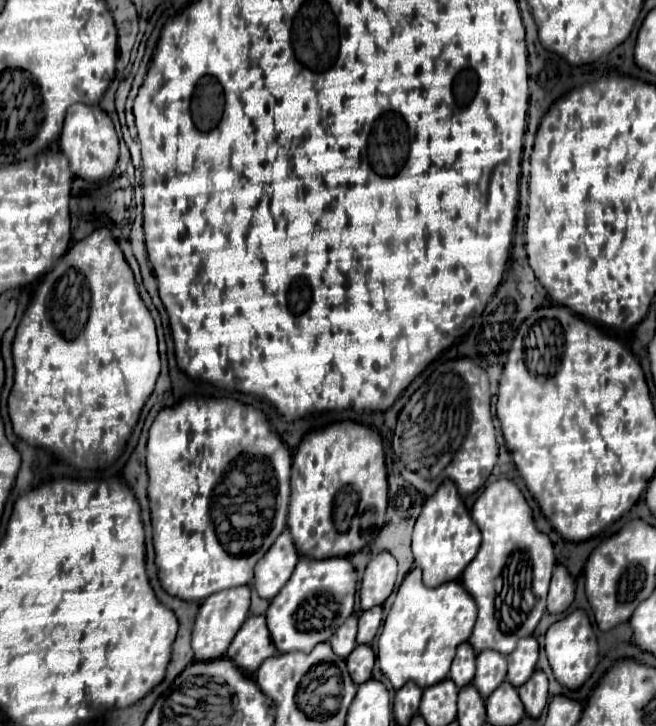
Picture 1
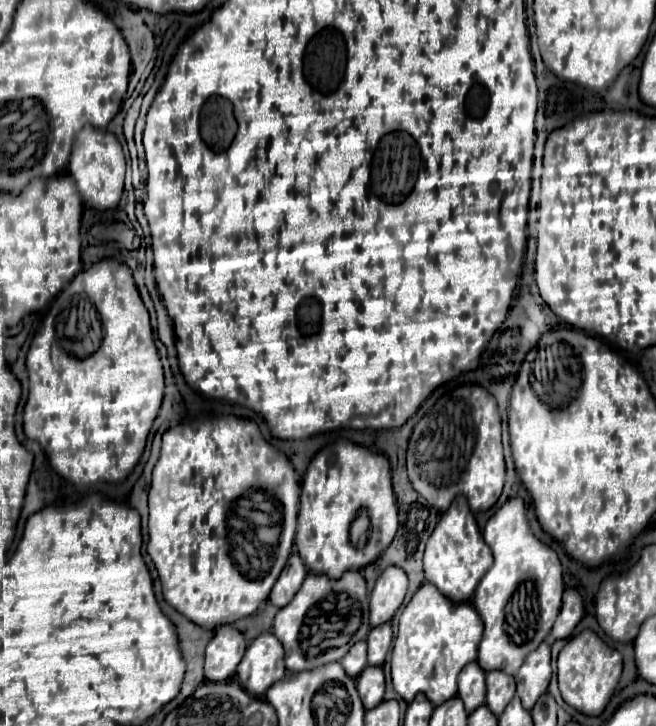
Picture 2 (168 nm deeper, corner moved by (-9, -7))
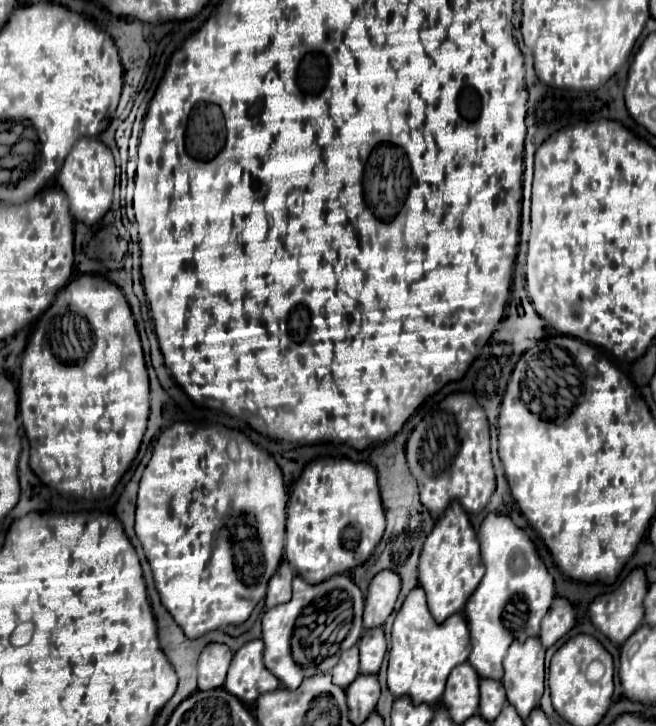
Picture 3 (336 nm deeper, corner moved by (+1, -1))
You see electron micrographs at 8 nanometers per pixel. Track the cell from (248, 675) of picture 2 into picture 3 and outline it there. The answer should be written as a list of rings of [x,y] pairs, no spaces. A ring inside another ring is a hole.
[[[246,642],[232,658],[224,688],[238,696],[244,704],[252,706],[262,692],[276,690],[280,680],[264,666],[264,642]]]

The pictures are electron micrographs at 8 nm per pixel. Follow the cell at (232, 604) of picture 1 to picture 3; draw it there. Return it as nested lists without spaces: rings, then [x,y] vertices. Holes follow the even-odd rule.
[[[210,642],[198,658],[198,688],[220,688],[232,660],[232,650],[226,644]]]

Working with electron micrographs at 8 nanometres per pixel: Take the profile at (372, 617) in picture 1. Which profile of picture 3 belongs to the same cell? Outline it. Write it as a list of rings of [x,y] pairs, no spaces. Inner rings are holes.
[[[382,628],[366,630],[358,642],[360,646],[360,672],[362,674],[378,674],[380,664],[386,654],[386,640]]]

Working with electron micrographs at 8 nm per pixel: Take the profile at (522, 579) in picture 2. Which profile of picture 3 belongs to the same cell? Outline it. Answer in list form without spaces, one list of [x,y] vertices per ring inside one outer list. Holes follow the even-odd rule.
[[[490,512],[478,530],[478,542],[486,572],[464,608],[472,642],[468,662],[480,678],[492,676],[500,680],[504,676],[502,660],[508,646],[514,640],[524,642],[528,636],[540,634],[540,620],[554,598],[554,580],[538,556],[534,542],[508,516]]]

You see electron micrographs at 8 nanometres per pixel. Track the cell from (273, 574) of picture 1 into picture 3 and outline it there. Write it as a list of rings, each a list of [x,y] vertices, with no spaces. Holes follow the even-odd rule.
[[[282,560],[280,568],[276,570],[276,574],[272,576],[272,580],[268,582],[268,592],[266,592],[266,608],[272,608],[276,604],[284,604],[290,600],[292,596],[292,578],[294,578],[294,570],[288,564],[288,560]]]

